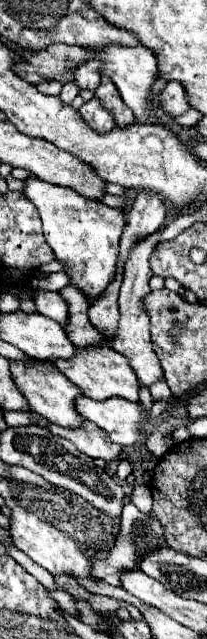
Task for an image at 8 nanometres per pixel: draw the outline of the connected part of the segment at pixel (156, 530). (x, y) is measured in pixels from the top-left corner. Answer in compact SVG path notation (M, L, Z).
M127 503L123 507L123 525L121 525L121 535L117 537L115 545L109 549L105 561L91 561L91 577L93 579L99 579L99 581L105 581L109 585L119 585L119 575L123 569L131 569L137 567L137 557L139 553L145 553L147 549L155 549L155 547L163 547L163 527L159 525L159 521L155 521L151 515L145 515L141 513L133 503Z

